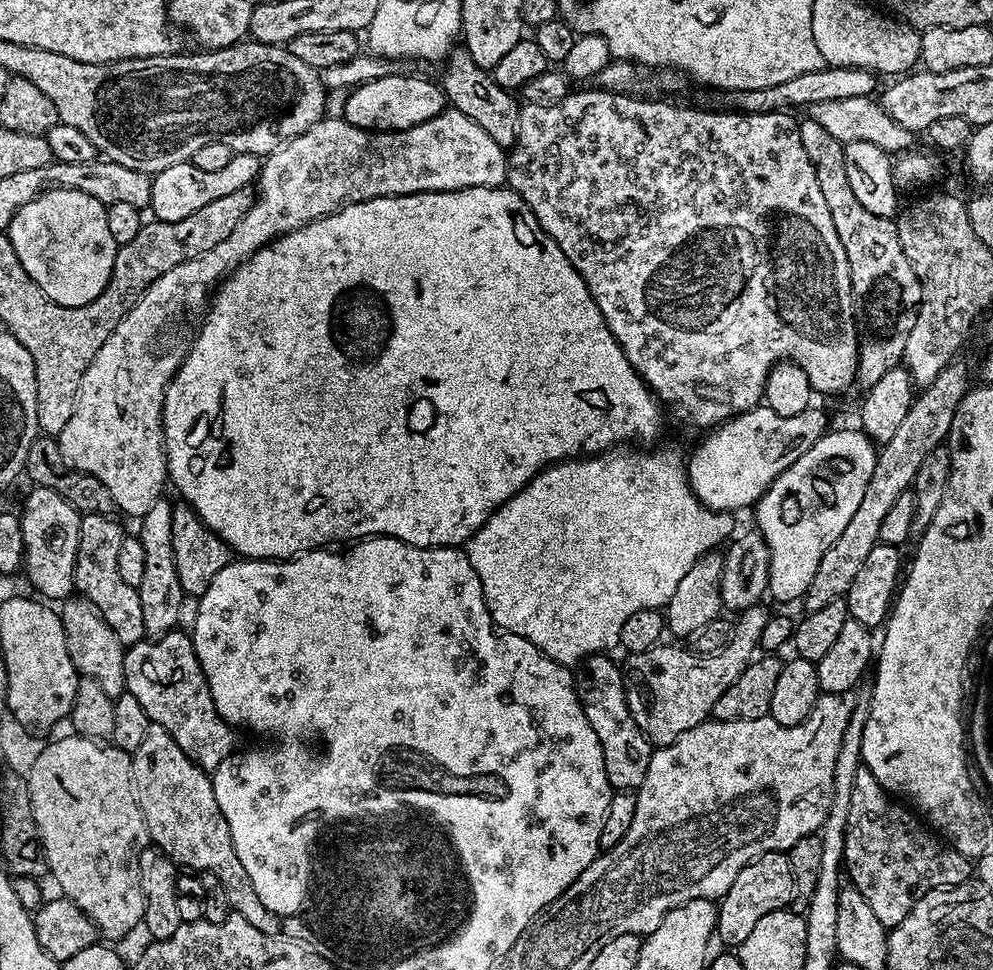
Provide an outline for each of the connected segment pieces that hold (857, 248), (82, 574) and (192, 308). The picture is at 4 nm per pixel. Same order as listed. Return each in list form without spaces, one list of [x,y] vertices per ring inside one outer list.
[[[804,118],[804,121],[801,119],[798,127],[802,146],[814,166],[814,174],[818,174],[818,186],[822,186],[822,198],[826,198],[830,218],[834,220],[834,230],[838,232],[842,250],[846,250],[846,262],[850,266],[852,299],[855,311],[858,313],[860,337],[858,380],[861,385],[867,386],[878,382],[878,378],[882,378],[886,370],[897,367],[903,361],[906,338],[910,330],[914,330],[916,310],[920,306],[920,283],[902,250],[902,242],[898,242],[897,221],[887,216],[870,214],[870,210],[866,210],[866,206],[862,206],[858,198],[854,198],[854,190],[850,190],[850,182],[846,179],[844,145],[810,118]]]
[[[83,513],[78,526],[78,554],[74,566],[74,582],[75,591],[85,600],[94,602],[98,614],[106,618],[110,630],[118,634],[123,644],[131,646],[145,639],[146,622],[142,618],[142,598],[139,588],[128,585],[118,571],[118,550],[122,547],[122,538],[125,534],[126,528],[111,515]]]
[[[449,107],[420,125],[410,126],[409,129],[402,129],[397,132],[370,132],[367,128],[359,128],[344,119],[325,118],[319,120],[314,126],[310,126],[310,130],[290,138],[285,144],[278,146],[278,150],[274,150],[270,155],[263,157],[258,187],[255,189],[256,200],[250,206],[246,218],[242,218],[242,222],[238,222],[238,226],[234,226],[234,231],[226,237],[226,242],[218,242],[218,246],[214,246],[214,250],[206,250],[206,254],[198,254],[198,258],[190,258],[190,262],[182,262],[182,266],[174,266],[174,270],[166,270],[166,274],[162,274],[162,278],[158,278],[144,291],[142,298],[134,306],[134,310],[130,310],[130,314],[126,314],[126,318],[122,318],[122,322],[118,322],[114,334],[110,334],[110,338],[106,338],[102,350],[98,350],[98,354],[94,354],[94,362],[90,362],[86,374],[82,374],[82,382],[78,386],[78,394],[76,395],[74,414],[70,414],[70,422],[66,422],[66,426],[60,431],[58,437],[62,458],[65,459],[67,467],[98,478],[99,482],[102,482],[110,490],[115,507],[120,512],[122,510],[126,515],[133,516],[133,518],[144,516],[146,510],[150,510],[150,506],[154,506],[154,502],[165,495],[164,484],[166,488],[169,483],[168,459],[164,453],[164,389],[168,387],[168,383],[174,378],[174,374],[188,356],[188,351],[192,349],[192,343],[196,340],[196,333],[200,331],[200,326],[204,322],[204,313],[208,311],[210,294],[216,291],[218,285],[229,272],[233,272],[243,260],[251,258],[258,249],[269,244],[271,240],[277,240],[280,236],[284,236],[296,228],[301,228],[322,216],[329,216],[331,212],[338,211],[345,204],[357,204],[370,198],[405,196],[419,192],[453,192],[463,188],[498,188],[507,181],[507,178],[508,158],[505,149],[501,148],[498,142],[494,142],[494,138],[490,138],[490,134],[486,134],[486,130],[482,130],[482,126],[478,126],[478,122],[466,118],[466,114],[462,114],[454,107]]]

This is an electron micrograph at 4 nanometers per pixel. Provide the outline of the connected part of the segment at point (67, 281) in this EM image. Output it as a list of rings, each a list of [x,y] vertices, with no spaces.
[[[49,187],[30,202],[26,202],[26,206],[22,206],[16,211],[14,218],[8,223],[6,231],[14,246],[14,254],[18,254],[18,262],[22,262],[22,270],[26,270],[26,274],[30,274],[30,278],[34,278],[34,282],[38,282],[38,286],[50,300],[58,302],[62,306],[86,306],[90,302],[94,302],[94,298],[98,298],[98,294],[102,294],[102,290],[112,273],[118,246],[110,234],[110,225],[106,223],[106,205],[98,202],[98,198],[90,198],[90,194],[84,194],[82,190]]]

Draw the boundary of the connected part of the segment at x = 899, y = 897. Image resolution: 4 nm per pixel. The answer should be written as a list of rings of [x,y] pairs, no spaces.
[[[860,767],[856,775],[856,785],[850,794],[844,868],[847,879],[860,891],[862,898],[866,898],[866,903],[870,905],[870,910],[874,910],[878,922],[882,922],[889,930],[896,928],[898,922],[902,922],[902,918],[910,914],[910,910],[927,892],[935,892],[953,884],[969,883],[974,876],[974,864],[969,857],[958,854],[958,850],[954,850],[951,844],[941,839],[931,827],[925,826],[919,819],[916,821],[911,814],[913,815],[903,803],[897,802],[884,791],[883,786],[869,774],[867,768]]]

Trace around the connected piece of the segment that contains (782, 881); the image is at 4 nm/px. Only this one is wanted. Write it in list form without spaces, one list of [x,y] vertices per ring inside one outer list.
[[[767,852],[759,856],[757,860],[751,860],[746,867],[730,882],[730,890],[726,890],[724,896],[719,897],[716,909],[715,935],[724,946],[739,946],[750,938],[754,926],[766,914],[778,912],[789,907],[794,900],[796,883],[790,870],[790,862],[787,855],[782,852]]]

